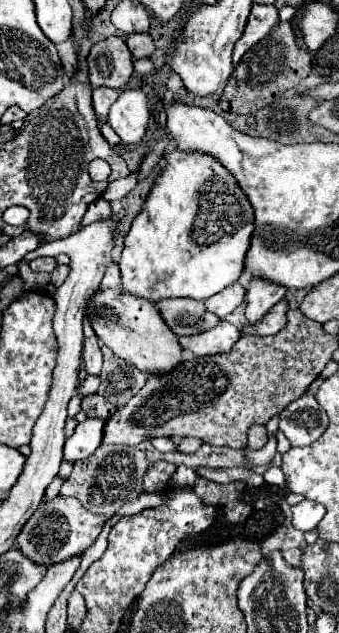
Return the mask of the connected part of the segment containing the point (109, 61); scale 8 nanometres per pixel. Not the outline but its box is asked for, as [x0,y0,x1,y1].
[86,37,134,91]

